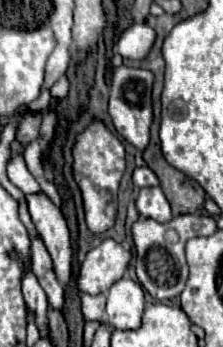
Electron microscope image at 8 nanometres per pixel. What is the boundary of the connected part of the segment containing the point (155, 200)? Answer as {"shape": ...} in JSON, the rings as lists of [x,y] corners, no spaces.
{"shape":[[[160,186],[142,188],[138,194],[138,200],[136,200],[136,208],[142,218],[154,218],[156,222],[162,222],[162,224],[170,222],[170,218],[172,218],[170,204]]]}

